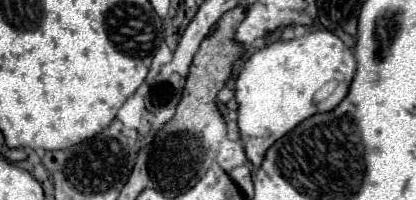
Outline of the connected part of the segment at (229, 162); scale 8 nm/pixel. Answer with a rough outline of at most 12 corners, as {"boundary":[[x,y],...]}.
{"boundary":[[223,140],[217,164],[229,172],[247,164],[241,142]]}

